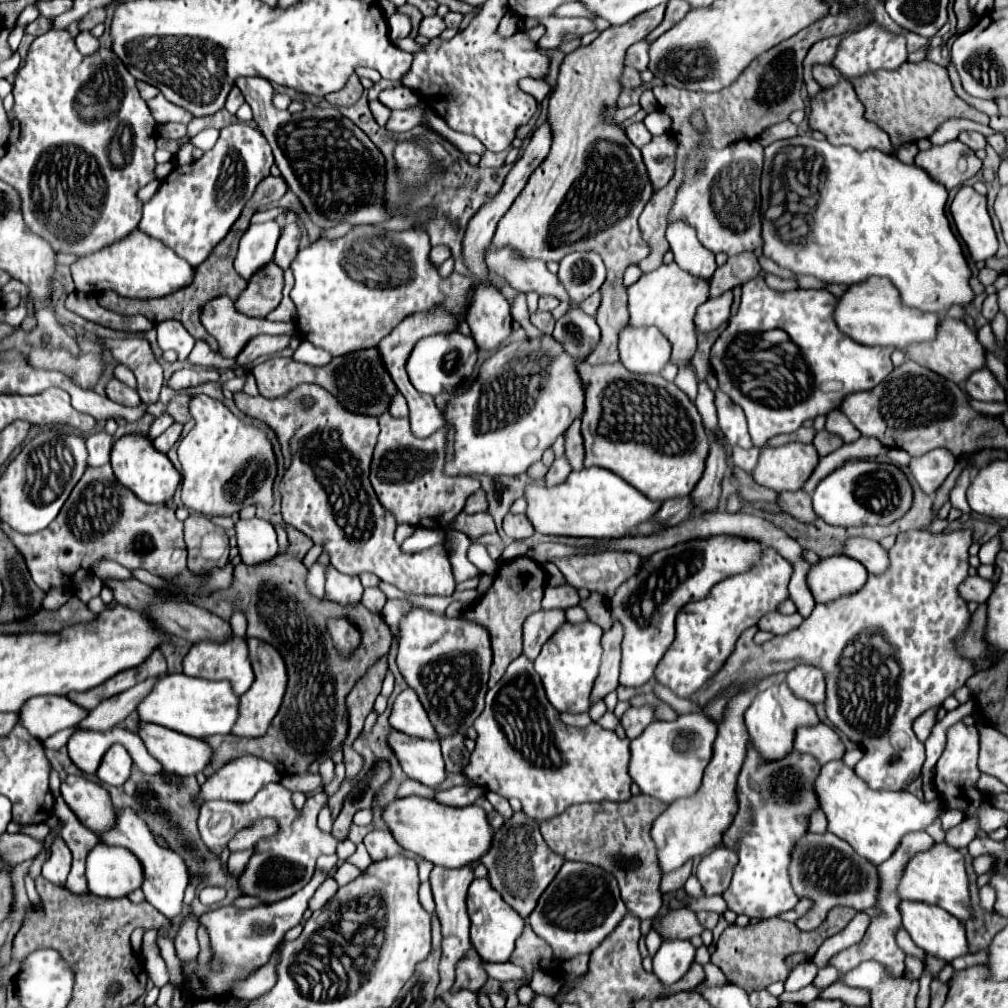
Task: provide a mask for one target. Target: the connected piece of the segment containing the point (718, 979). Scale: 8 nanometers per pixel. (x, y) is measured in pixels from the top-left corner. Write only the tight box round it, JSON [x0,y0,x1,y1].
[696,964,728,994]

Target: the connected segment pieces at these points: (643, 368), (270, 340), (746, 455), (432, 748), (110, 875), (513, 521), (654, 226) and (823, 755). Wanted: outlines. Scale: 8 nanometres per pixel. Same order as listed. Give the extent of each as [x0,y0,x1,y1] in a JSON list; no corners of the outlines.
[[620,326,670,374],[236,330,300,366],[732,446,760,472],[388,730,448,788],[86,846,140,898],[502,514,534,540],[638,172,682,272],[794,722,844,764]]

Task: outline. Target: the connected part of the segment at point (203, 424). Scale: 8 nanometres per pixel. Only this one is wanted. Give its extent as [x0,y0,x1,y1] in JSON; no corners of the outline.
[178,394,276,516]

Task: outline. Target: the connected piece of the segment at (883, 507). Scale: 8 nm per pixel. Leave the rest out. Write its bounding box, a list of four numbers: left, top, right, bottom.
[812,460,912,526]

